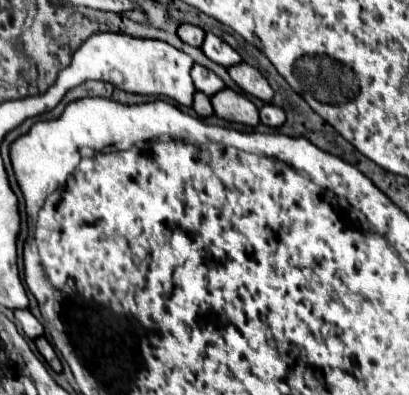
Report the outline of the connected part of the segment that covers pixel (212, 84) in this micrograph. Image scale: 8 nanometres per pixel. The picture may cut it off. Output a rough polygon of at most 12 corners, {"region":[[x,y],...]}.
{"region":[[194,64],[192,80],[206,96],[226,88],[208,68]]}

